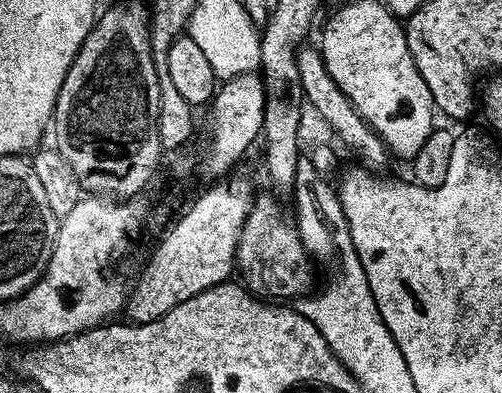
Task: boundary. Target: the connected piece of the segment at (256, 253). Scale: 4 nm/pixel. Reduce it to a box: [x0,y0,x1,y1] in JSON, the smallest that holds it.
[235,194,314,301]

